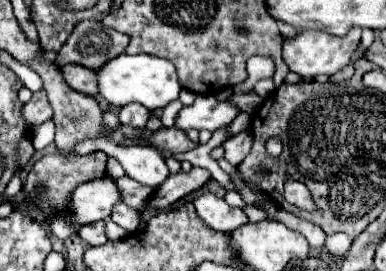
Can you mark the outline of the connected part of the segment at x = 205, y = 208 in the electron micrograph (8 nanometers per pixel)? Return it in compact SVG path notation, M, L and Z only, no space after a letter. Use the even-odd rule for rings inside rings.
M213 194L199 196L193 204L195 204L201 220L209 228L219 230L219 232L233 232L233 230L241 228L241 224L249 222L249 218L243 210L231 208L223 198L217 198Z

